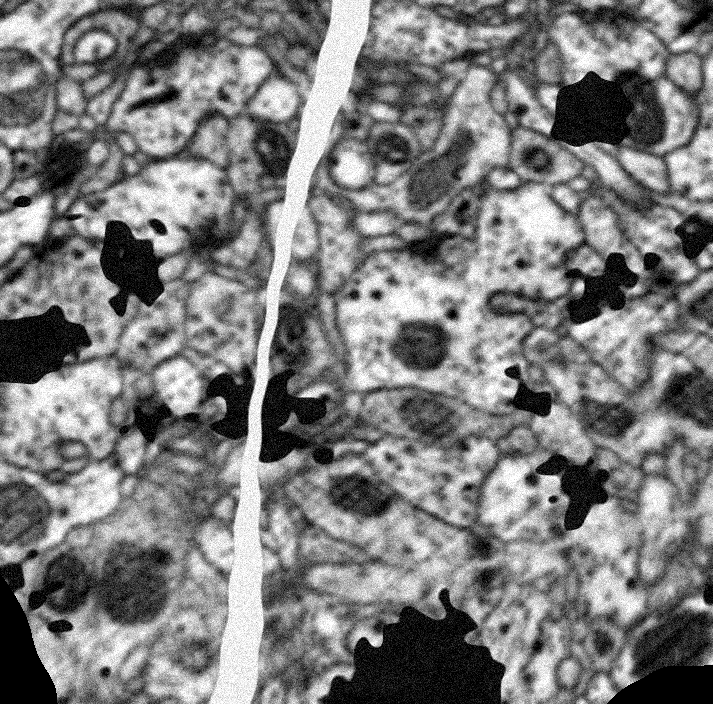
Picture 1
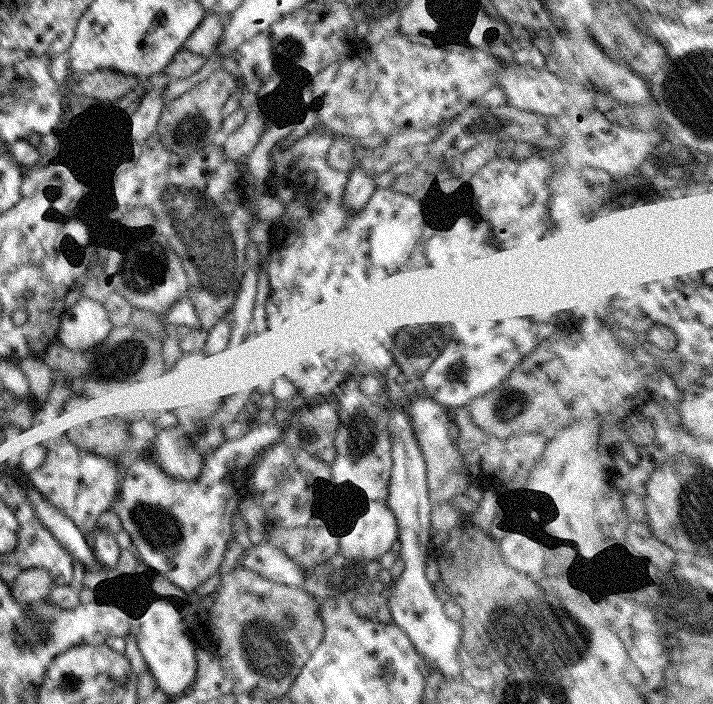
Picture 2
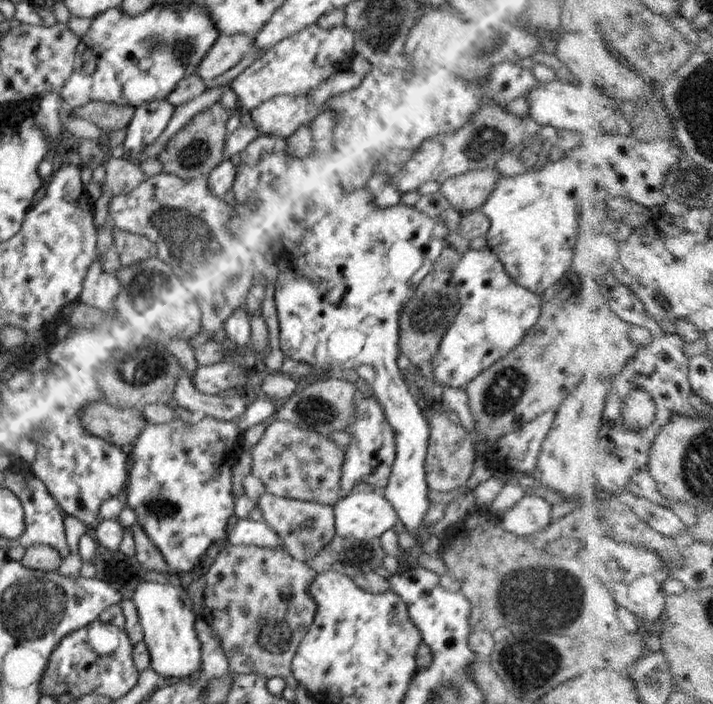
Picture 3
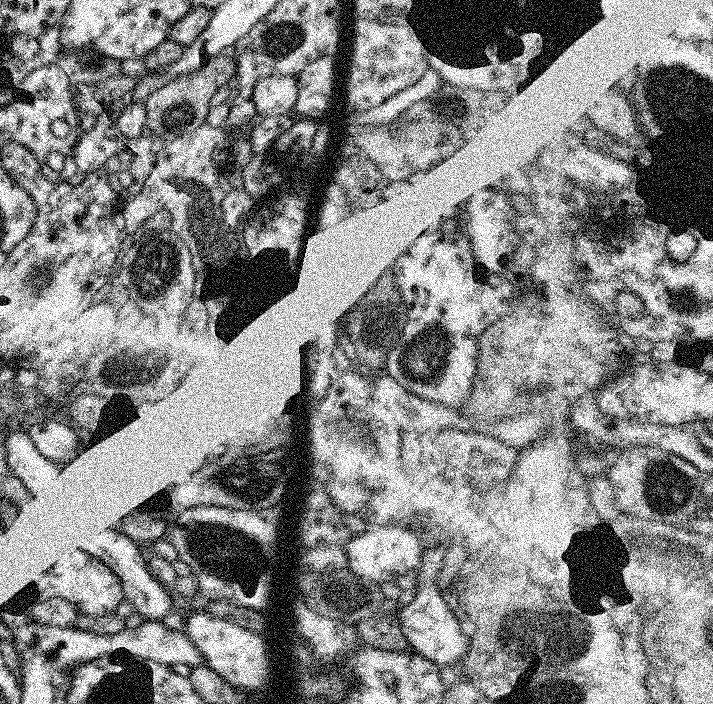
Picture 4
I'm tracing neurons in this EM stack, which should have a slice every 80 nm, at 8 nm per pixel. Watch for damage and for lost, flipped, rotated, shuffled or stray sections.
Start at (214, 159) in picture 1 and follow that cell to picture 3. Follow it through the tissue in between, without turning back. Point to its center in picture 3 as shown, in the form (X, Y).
(120, 427)

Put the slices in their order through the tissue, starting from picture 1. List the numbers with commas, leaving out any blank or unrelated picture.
1, 3, 2, 4

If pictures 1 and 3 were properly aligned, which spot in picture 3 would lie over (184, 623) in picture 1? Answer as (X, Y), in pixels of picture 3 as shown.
(594, 559)

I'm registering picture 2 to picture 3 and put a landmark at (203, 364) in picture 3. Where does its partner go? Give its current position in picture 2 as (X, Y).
(192, 353)

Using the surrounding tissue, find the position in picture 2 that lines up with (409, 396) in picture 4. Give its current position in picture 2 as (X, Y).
(440, 399)

